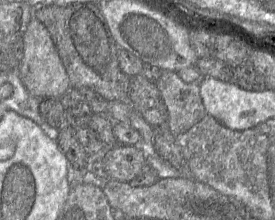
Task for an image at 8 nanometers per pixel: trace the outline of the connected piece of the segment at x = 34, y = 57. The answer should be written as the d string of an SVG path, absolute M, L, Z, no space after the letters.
M32 17L22 38L23 55L18 73L27 91L37 98L60 99L71 88L71 84L47 28L37 18Z

